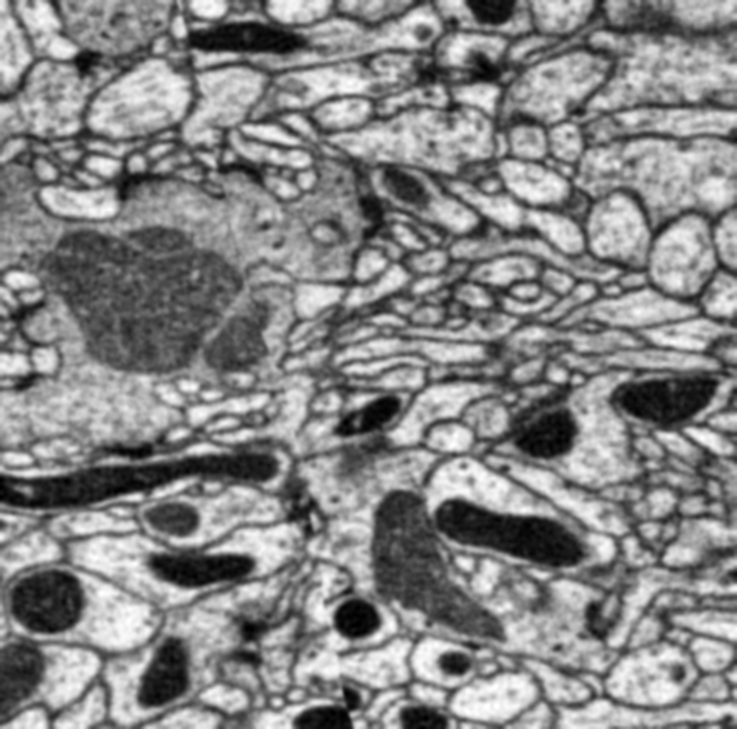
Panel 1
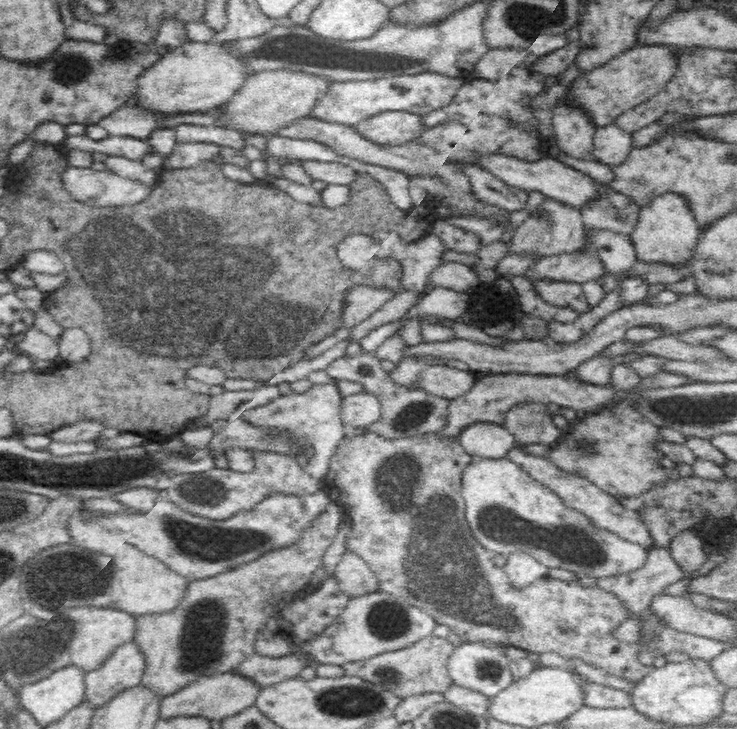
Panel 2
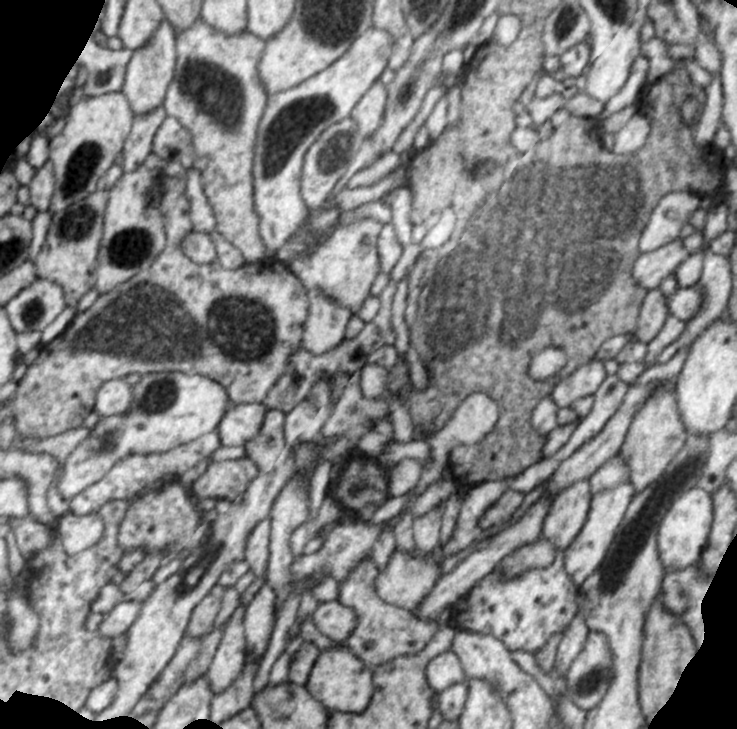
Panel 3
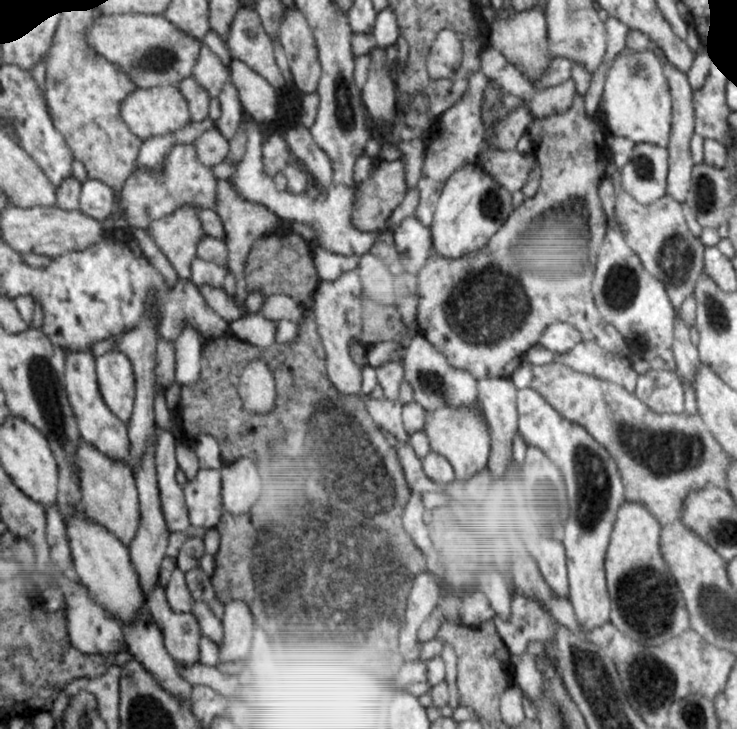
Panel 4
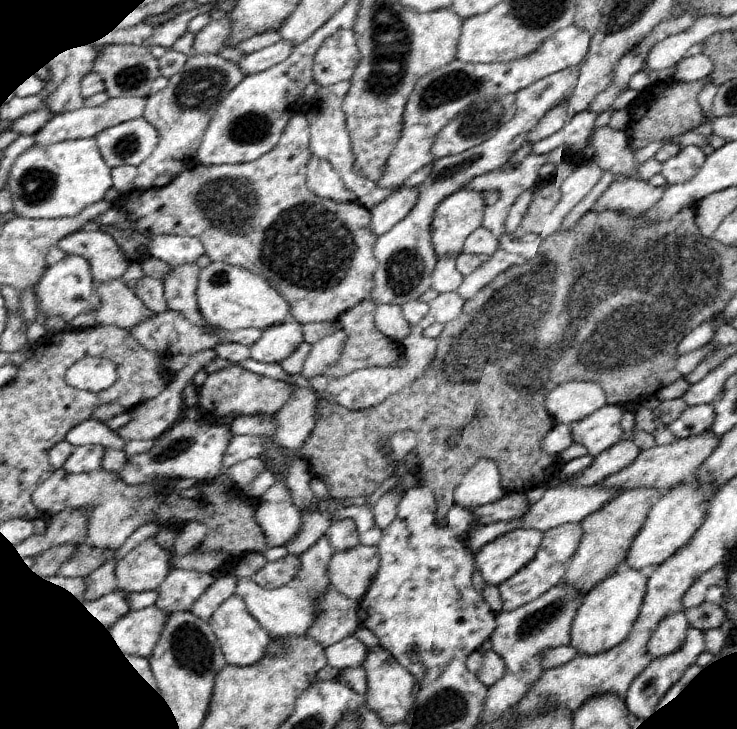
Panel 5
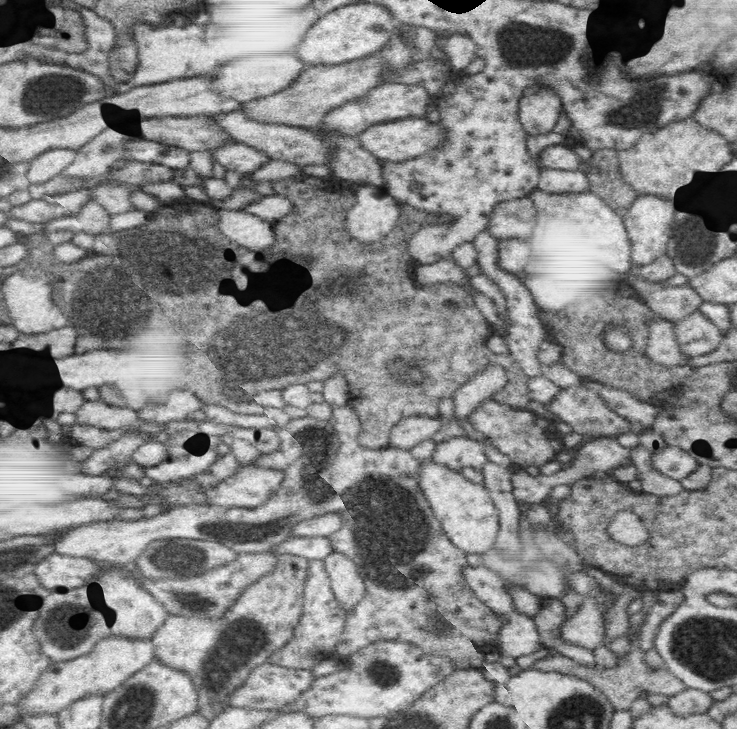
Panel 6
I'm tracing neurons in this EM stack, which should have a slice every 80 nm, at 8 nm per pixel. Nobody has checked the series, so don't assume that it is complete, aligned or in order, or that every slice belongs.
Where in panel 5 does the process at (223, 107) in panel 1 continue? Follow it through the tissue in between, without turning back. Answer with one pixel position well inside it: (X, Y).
(606, 532)

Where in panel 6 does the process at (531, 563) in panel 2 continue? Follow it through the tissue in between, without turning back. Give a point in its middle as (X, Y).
(497, 480)

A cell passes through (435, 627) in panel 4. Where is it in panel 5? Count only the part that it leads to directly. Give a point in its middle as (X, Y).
(611, 152)

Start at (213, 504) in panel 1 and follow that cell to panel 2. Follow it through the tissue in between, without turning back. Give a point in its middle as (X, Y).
(220, 494)

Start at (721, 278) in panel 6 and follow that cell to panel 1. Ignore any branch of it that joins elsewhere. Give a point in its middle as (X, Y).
(722, 299)

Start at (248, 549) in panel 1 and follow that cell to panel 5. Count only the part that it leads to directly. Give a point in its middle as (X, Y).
(437, 98)

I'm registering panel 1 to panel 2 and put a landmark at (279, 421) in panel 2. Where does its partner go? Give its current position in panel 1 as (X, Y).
(245, 446)

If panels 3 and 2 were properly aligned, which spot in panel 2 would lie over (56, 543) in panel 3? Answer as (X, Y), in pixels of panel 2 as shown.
(678, 536)

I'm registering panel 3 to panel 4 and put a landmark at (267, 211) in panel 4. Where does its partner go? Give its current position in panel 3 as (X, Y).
(337, 538)

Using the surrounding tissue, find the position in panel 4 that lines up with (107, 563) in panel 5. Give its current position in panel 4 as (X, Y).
(257, 9)

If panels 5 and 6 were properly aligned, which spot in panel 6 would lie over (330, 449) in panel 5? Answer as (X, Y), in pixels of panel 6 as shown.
(469, 340)

